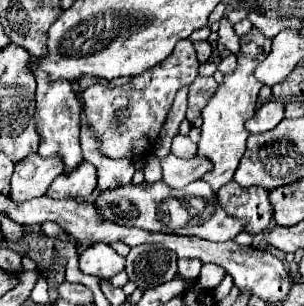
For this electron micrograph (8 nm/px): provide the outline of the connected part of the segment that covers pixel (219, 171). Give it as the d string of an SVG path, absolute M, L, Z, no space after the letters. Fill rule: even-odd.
M252 29L250 33L240 37L240 47L242 49L240 49L240 55L238 55L236 71L232 75L224 77L224 81L218 87L218 91L214 93L214 97L202 109L204 123L202 123L202 135L200 135L200 141L198 141L198 155L206 157L212 163L212 171L204 173L202 179L212 187L214 193L222 185L232 181L234 171L238 169L238 163L240 163L240 159L244 155L244 147L246 147L246 139L248 139L248 131L244 127L244 121L254 117L258 91L262 87L262 83L254 77L254 69L270 53L272 39L264 37L258 29Z

